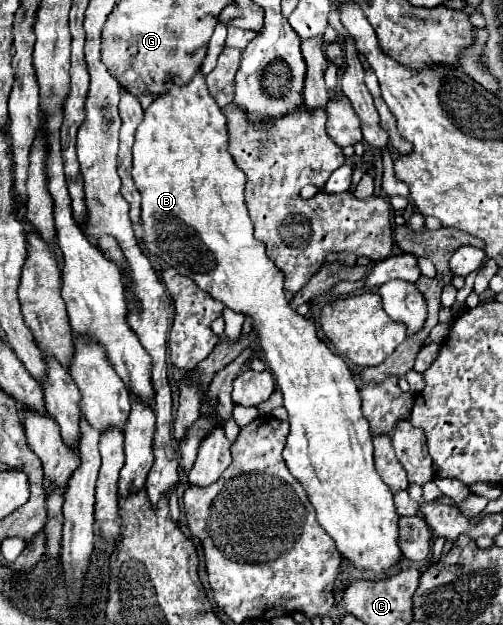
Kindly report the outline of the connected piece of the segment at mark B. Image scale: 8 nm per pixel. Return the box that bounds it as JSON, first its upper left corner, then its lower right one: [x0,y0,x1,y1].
[132,71,402,577]

